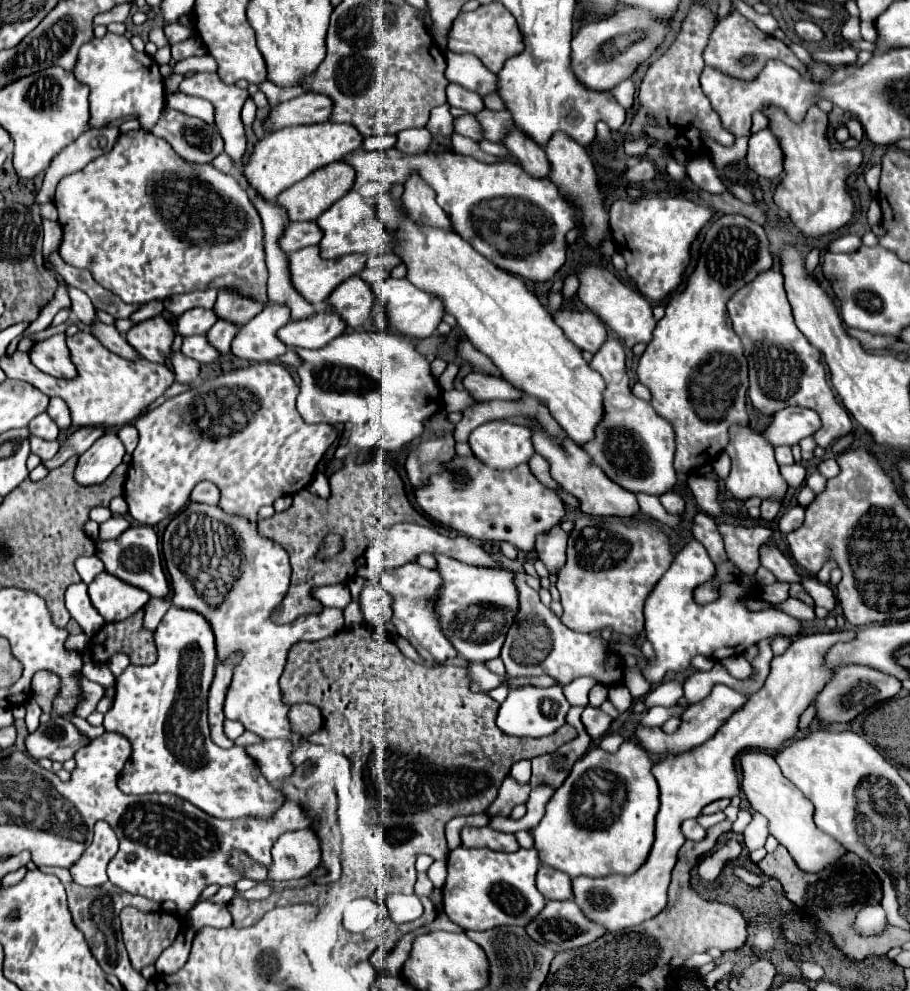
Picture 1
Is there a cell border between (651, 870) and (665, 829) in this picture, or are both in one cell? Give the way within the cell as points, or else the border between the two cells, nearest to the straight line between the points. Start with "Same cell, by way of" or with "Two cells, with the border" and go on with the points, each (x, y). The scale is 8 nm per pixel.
Same cell, by way of (659, 850)

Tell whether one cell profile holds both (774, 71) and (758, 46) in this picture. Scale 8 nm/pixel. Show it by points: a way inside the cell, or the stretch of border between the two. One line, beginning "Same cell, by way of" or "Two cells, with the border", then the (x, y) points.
Two cells, with the border (708, 66), (743, 82), (755, 81), (756, 77), (766, 66), (766, 63), (772, 59), (780, 60), (801, 74), (807, 73)

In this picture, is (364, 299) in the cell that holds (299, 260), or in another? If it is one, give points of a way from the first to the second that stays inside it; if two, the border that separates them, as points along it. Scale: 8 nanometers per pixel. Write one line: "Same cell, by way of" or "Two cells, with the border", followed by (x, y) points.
Two cells, with the border (320, 308), (321, 304), (330, 296), (330, 293), (332, 293), (332, 291), (338, 285), (341, 285), (346, 279), (349, 279), (354, 275), (359, 275)

